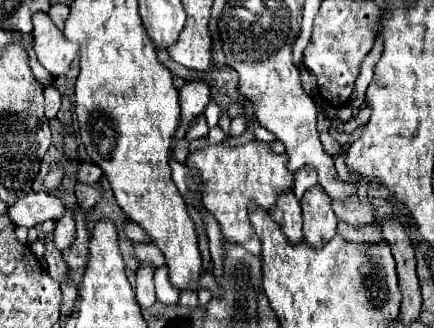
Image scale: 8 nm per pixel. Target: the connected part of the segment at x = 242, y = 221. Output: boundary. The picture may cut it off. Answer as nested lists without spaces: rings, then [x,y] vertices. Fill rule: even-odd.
[[[252,140],[242,146],[212,144],[206,150],[194,150],[190,152],[186,164],[200,170],[204,184],[202,188],[204,208],[218,220],[224,238],[228,242],[244,246],[250,254],[260,256],[260,242],[258,238],[254,238],[254,228],[248,220],[250,204],[254,204],[254,208],[270,212],[270,208],[274,208],[276,204],[276,198],[292,188],[294,176],[286,168],[286,154],[276,156],[272,154],[270,144]]]

